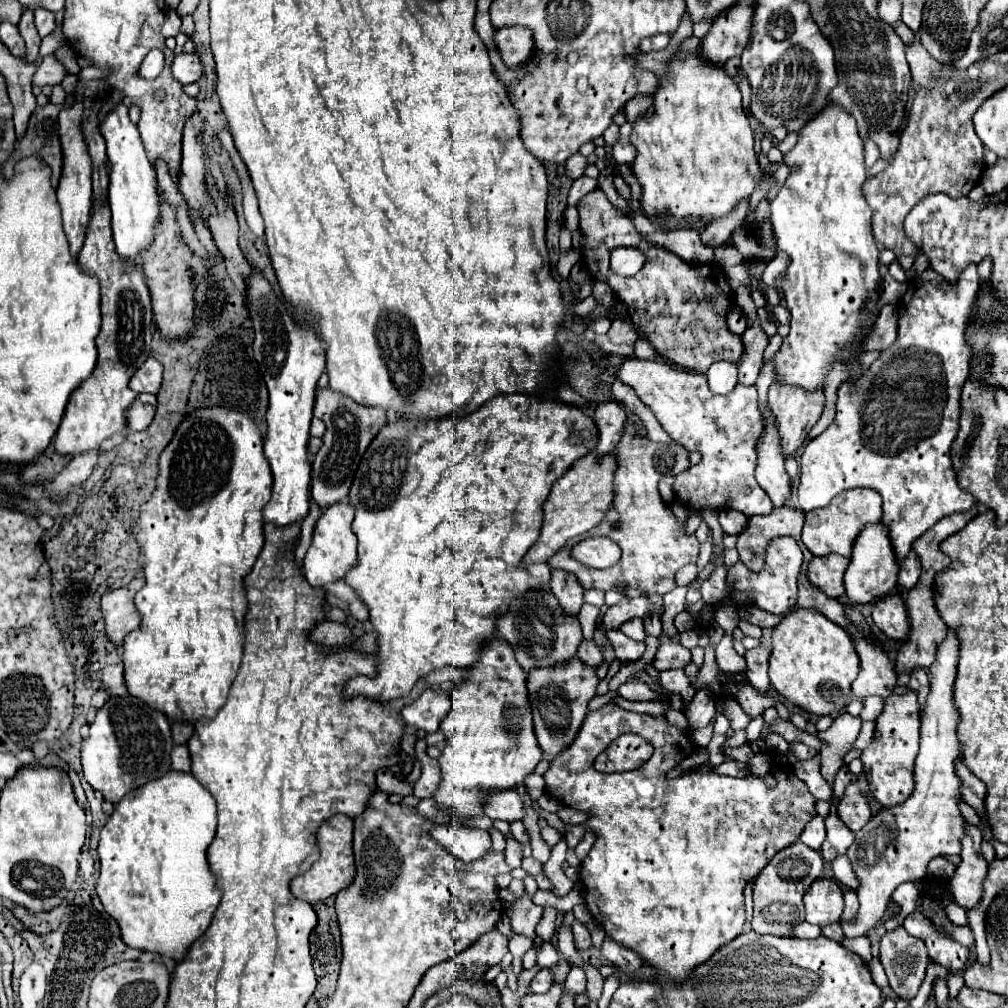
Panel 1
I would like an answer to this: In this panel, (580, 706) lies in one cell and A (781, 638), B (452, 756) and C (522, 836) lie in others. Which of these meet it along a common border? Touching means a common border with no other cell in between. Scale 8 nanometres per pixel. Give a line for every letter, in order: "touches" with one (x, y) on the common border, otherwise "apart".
A: apart
B: touches (532, 718)
C: apart

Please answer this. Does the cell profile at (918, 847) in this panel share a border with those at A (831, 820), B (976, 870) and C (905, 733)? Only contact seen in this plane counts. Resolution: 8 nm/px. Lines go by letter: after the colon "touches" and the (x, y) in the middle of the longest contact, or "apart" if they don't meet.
A: touches (852, 843)
B: touches (960, 842)
C: touches (900, 803)

